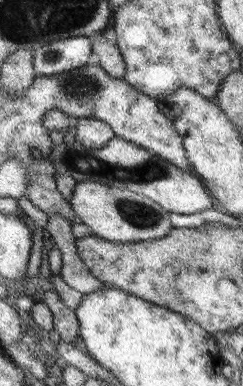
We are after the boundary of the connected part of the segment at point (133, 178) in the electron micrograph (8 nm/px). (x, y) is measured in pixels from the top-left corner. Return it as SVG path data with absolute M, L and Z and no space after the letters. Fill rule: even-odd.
M119 136L110 139L99 149L87 149L75 140L66 140L63 144L55 144L47 159L57 176L70 175L78 182L95 182L143 194L171 213L191 215L216 206L213 197L191 169L179 169Z

